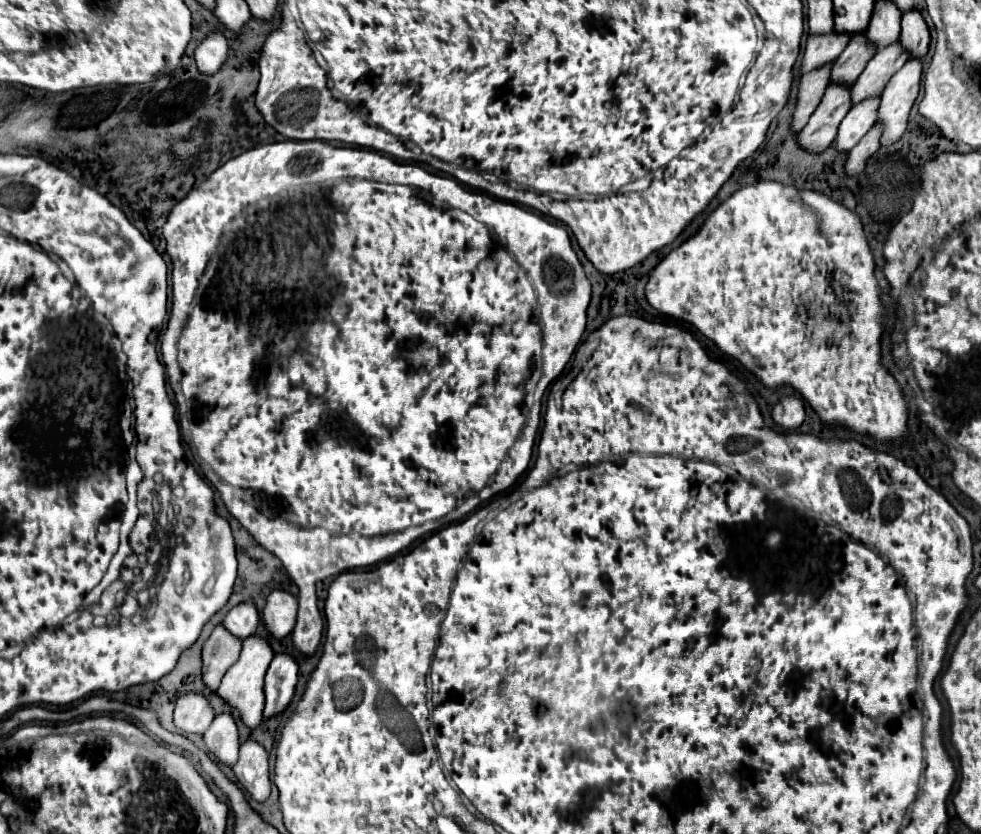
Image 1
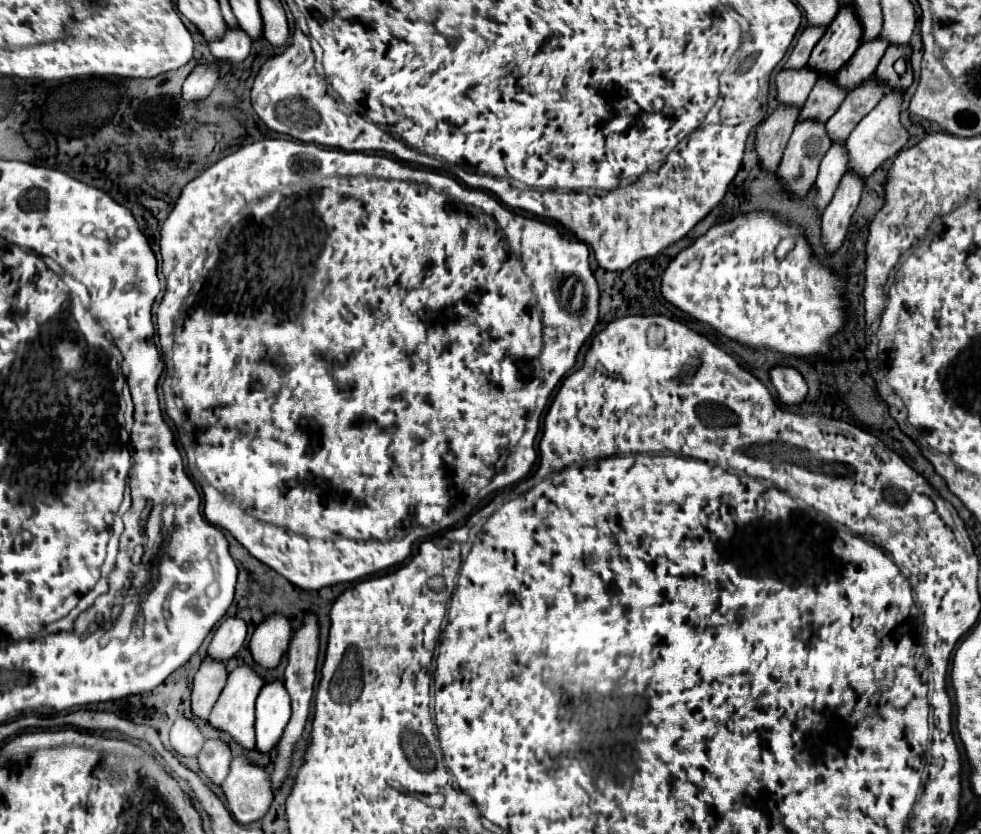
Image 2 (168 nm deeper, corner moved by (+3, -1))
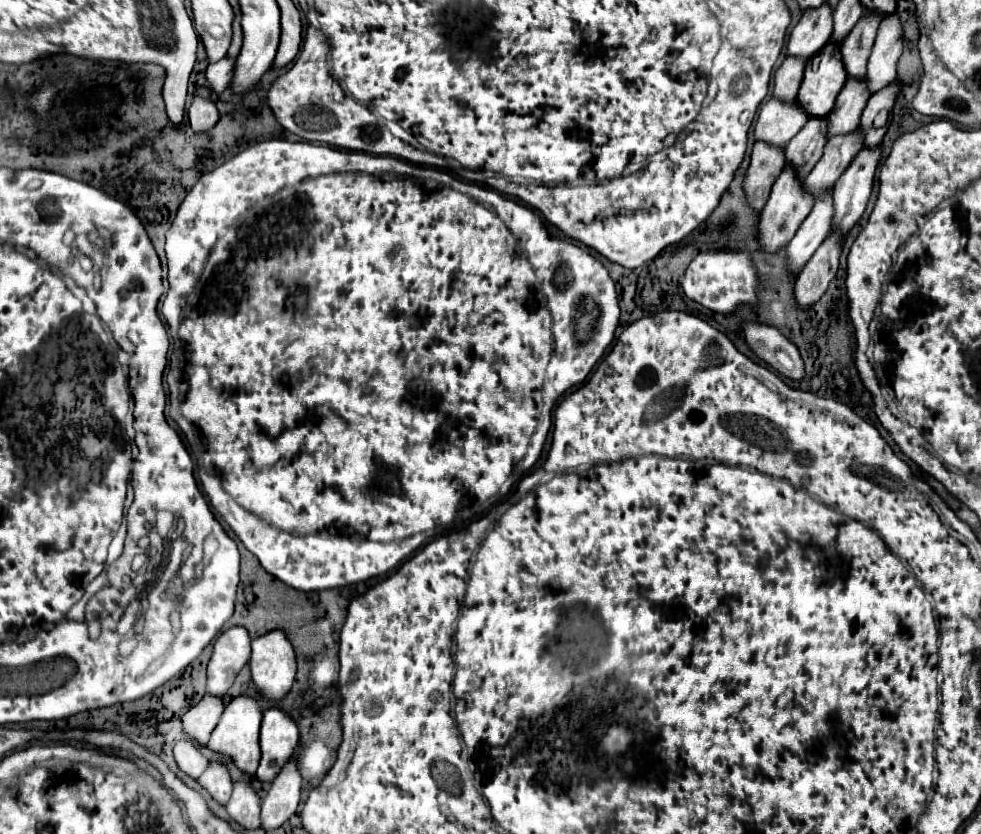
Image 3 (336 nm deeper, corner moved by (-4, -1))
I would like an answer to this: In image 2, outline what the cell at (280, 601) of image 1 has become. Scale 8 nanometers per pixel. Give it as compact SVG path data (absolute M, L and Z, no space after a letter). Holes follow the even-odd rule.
M273 613L267 615L255 629L249 649L255 659L255 663L275 669L287 651L289 639L291 639L291 623L287 617Z

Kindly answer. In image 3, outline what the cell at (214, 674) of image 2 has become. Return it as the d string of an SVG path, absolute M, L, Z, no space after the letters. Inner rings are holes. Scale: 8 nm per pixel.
M204 695L200 703L190 707L182 715L182 731L200 745L206 745L210 739L210 733L216 729L220 715L224 711L224 703L220 697Z

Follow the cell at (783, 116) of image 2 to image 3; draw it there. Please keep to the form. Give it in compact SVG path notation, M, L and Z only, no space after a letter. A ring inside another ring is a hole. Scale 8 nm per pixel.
M756 143L750 155L750 165L744 173L744 195L754 213L760 213L768 201L770 189L782 173L784 157L782 149Z

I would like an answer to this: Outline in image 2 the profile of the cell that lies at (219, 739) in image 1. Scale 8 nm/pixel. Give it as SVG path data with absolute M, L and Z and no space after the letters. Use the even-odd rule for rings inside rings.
M209 739L205 741L203 749L197 755L201 771L215 783L221 785L223 779L229 773L229 763L231 763L231 749L225 741L221 739Z

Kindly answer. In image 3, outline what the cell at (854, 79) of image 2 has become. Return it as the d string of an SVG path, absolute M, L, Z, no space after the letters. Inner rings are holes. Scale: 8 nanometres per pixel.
M846 81L842 91L836 97L836 105L826 117L826 137L848 135L858 129L858 117L868 101L866 81Z

